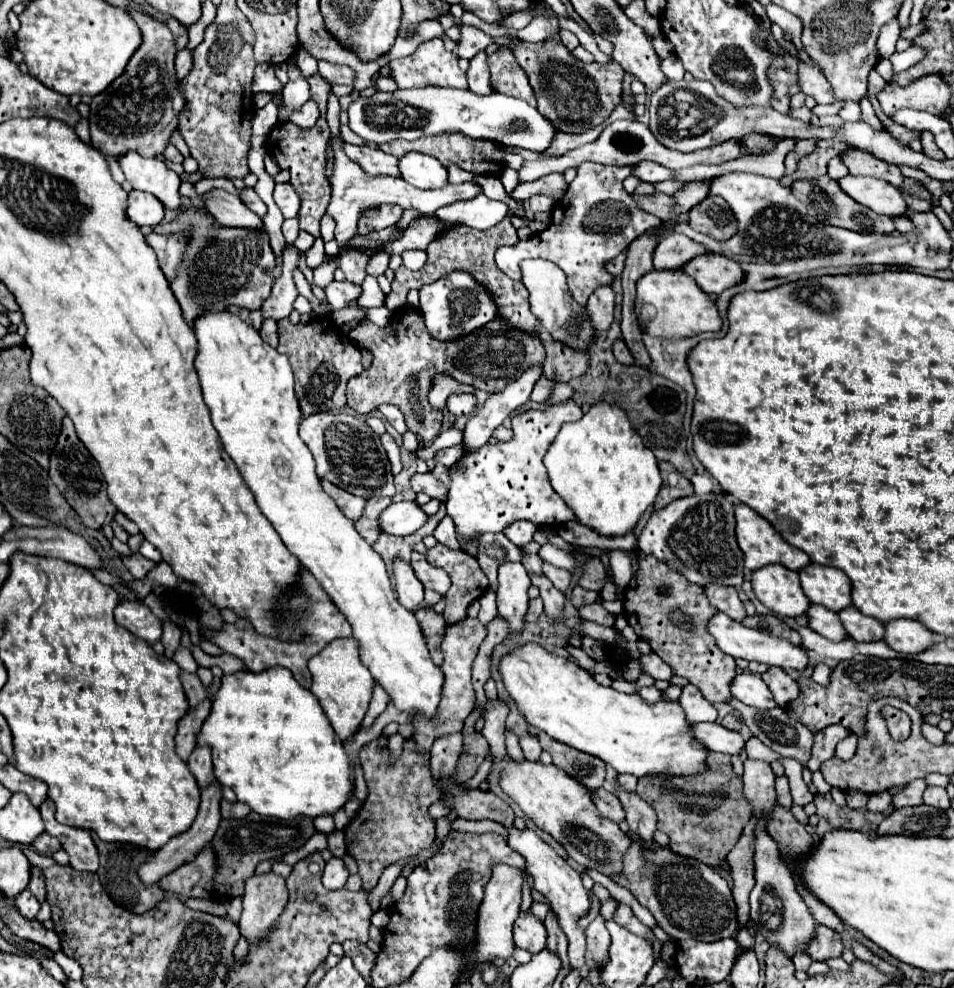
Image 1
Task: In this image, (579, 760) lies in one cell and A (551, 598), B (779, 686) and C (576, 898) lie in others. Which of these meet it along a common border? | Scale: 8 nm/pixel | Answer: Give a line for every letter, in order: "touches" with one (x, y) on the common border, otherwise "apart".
A: apart
B: apart
C: apart

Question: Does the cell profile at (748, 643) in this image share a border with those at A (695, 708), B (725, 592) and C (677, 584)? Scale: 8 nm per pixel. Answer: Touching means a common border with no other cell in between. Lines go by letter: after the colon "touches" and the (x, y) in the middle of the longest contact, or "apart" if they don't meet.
A: apart
B: touches (729, 616)
C: touches (715, 640)

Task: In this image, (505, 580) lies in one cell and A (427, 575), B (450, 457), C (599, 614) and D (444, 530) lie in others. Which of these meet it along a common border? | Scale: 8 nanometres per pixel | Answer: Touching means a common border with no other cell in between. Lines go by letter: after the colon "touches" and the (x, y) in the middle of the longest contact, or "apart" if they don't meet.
A: apart
B: apart
C: apart
D: apart

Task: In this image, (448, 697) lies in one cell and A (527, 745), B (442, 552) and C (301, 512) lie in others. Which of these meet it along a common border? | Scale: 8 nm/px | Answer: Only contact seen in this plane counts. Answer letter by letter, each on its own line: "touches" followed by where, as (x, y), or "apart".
A: apart
B: touches (456, 623)
C: touches (439, 700)

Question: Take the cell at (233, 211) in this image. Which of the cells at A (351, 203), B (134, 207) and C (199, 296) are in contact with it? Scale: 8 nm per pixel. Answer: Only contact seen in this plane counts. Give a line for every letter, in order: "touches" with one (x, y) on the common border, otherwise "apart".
A: apart
B: apart
C: touches (241, 227)

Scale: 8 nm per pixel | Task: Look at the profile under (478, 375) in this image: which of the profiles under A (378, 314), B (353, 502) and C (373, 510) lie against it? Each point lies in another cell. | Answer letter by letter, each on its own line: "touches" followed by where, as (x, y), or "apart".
A: touches (378, 325)
B: apart
C: apart

